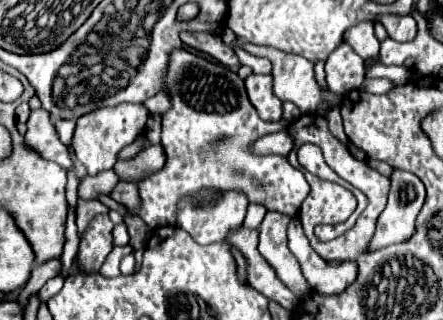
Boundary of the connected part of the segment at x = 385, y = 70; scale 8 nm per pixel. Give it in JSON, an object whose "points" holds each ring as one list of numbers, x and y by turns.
{"points":[[381,62,369,64,367,70,365,70,365,76,367,76,367,72,379,72,379,74,381,74,379,78,389,78,389,80,393,80,397,86,403,84,403,82,407,82,407,78,409,78,409,70,407,70,407,68,403,68,403,66,385,66,385,64,381,64]]}

